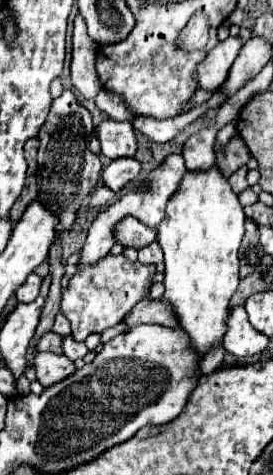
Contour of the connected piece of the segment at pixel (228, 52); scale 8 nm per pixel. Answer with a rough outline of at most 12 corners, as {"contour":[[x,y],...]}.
{"contour":[[227,37],[197,65],[197,89],[215,91],[241,49]]}

